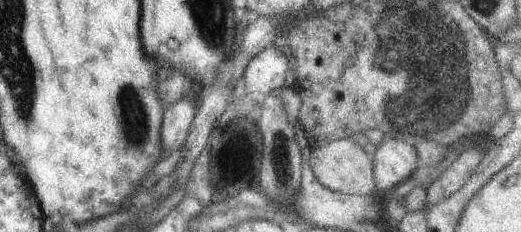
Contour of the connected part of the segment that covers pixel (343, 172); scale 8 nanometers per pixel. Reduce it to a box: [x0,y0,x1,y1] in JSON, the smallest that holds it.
[309,139,377,197]

